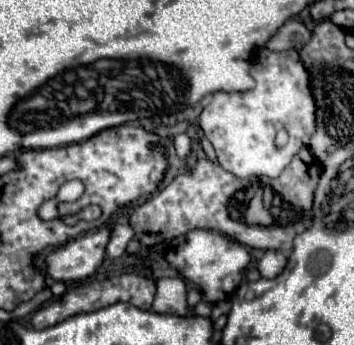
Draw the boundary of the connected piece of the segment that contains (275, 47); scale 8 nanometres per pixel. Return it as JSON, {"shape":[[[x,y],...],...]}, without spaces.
{"shape":[[[291,18],[269,38],[267,48],[273,52],[281,52],[281,50],[289,50],[289,48],[299,50],[301,46],[305,46],[309,42],[309,36],[311,34],[305,28],[305,24]]]}

